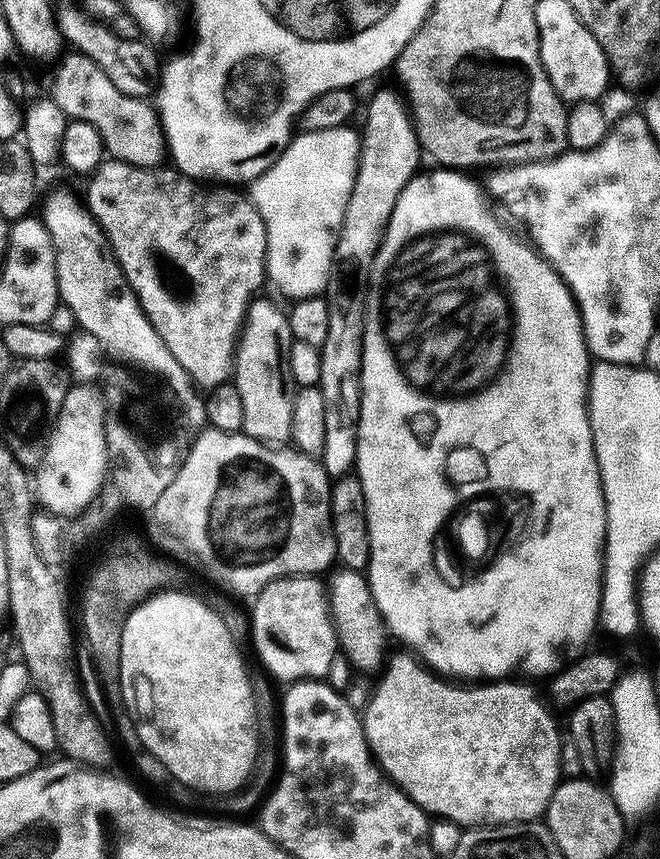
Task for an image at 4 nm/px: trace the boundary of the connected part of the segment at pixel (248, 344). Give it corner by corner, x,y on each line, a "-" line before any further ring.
253,299
249,303
248,311
244,313
244,323
234,349
234,383
242,400
242,418
244,419
242,431
244,435
253,436
255,440
261,440
264,444
280,446
292,434
294,385
288,365
288,355
293,338
287,311
283,307
280,309
272,300
260,299

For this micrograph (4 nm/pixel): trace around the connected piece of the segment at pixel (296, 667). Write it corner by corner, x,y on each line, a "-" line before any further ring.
315,575
285,576
272,581
255,597
252,610
250,608
250,640
256,643
256,652
260,660
283,682
299,682
309,678
324,678
332,668
336,656
338,660
338,641
336,628
328,606
326,588
320,584

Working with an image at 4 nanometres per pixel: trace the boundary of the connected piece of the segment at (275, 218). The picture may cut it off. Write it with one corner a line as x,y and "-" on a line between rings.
351,126
317,132
301,131
293,135
286,147
273,159
272,165
251,185
250,199
264,219
268,235
266,276
291,298
319,296
327,289
334,267
336,237
354,186
356,165
360,158
361,137

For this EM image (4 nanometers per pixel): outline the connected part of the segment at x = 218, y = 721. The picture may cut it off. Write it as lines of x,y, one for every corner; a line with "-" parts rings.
184,590
159,591
151,595
143,603
137,605
125,618
122,630
120,686
124,698
125,709
134,711
134,719
138,738
141,739
143,751
149,752
166,766
169,777
188,788
197,788
200,792
230,792
235,793
249,783
253,775
257,752
257,715
256,700
253,696
254,684
248,681
248,672
244,669
244,660
236,649
237,641
232,639
223,618
215,607
203,604
196,596
187,596

